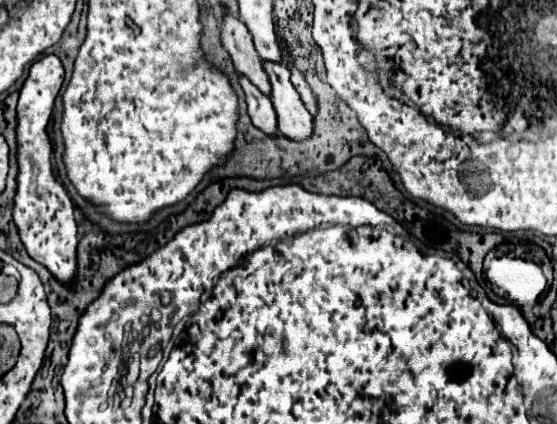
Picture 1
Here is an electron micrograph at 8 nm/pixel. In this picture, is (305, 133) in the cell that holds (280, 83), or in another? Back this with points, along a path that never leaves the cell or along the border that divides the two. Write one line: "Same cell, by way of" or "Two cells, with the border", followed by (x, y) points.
Same cell, by way of (290, 108)

